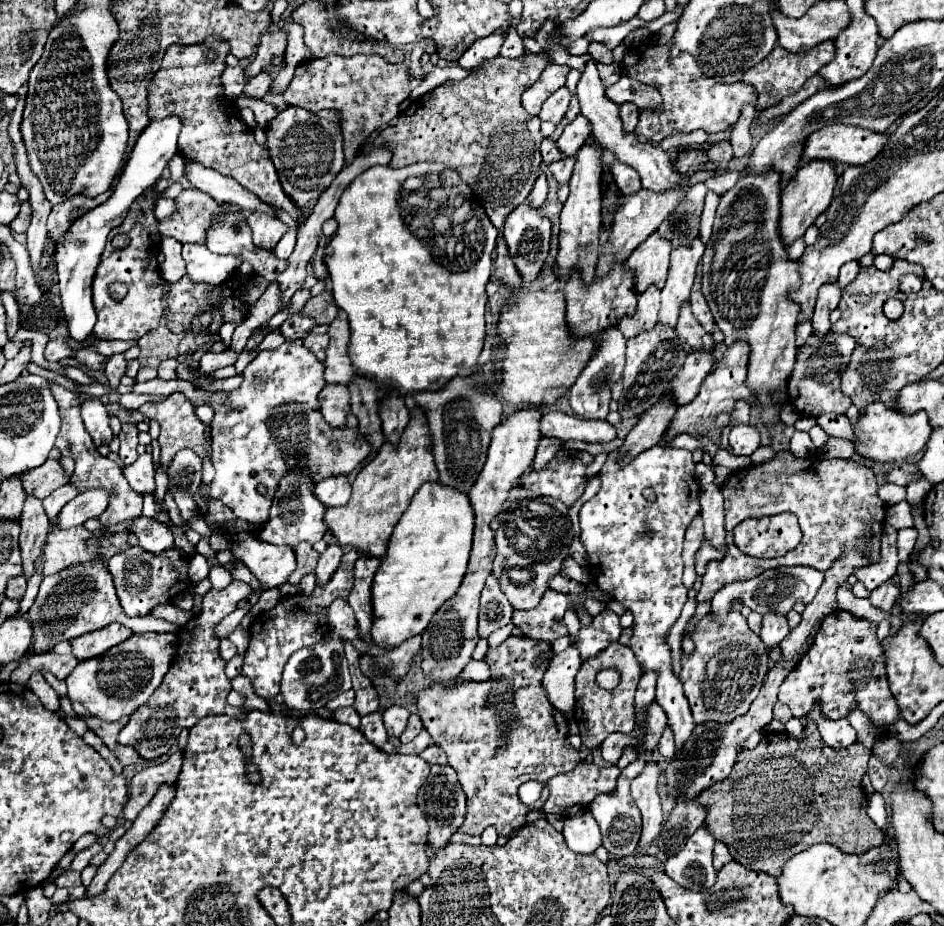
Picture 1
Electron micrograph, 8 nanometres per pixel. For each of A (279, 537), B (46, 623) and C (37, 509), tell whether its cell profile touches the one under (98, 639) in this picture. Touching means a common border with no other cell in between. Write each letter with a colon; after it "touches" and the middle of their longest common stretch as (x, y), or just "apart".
A: apart
B: touches (105, 626)
C: apart

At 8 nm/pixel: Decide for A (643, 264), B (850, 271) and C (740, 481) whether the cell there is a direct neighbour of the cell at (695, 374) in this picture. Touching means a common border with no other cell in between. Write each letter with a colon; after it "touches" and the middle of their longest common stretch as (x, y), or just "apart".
A: apart
B: apart
C: apart

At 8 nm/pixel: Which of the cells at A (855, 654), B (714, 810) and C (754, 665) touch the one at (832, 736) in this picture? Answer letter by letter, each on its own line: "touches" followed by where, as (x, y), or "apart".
A: touches (819, 709)
B: touches (822, 739)
C: apart

